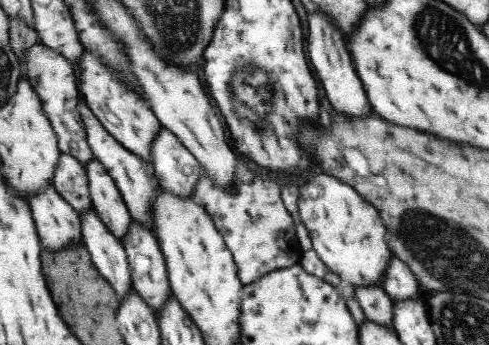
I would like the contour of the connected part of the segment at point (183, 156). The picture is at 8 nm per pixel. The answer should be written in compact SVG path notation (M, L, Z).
M164 126L153 146L153 164L161 186L180 197L194 197L194 187L204 174L200 161Z

